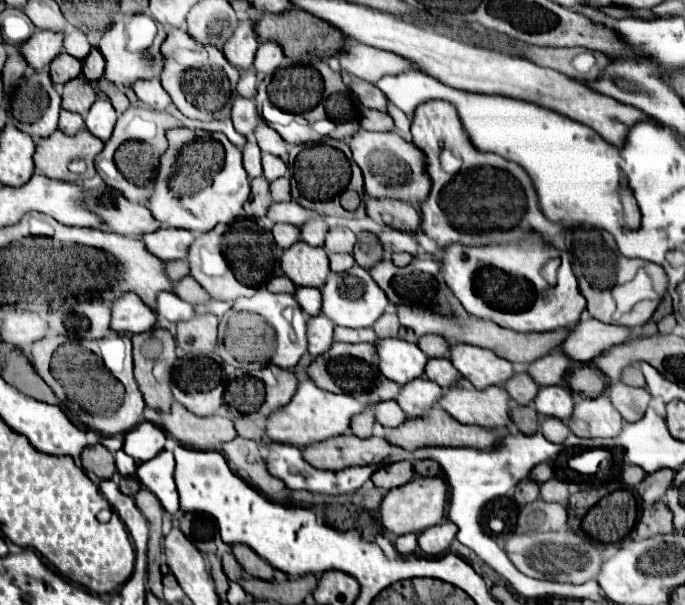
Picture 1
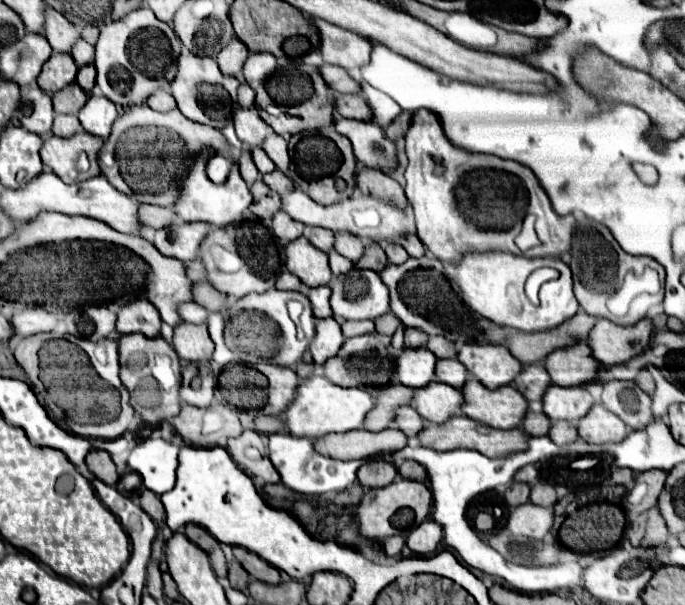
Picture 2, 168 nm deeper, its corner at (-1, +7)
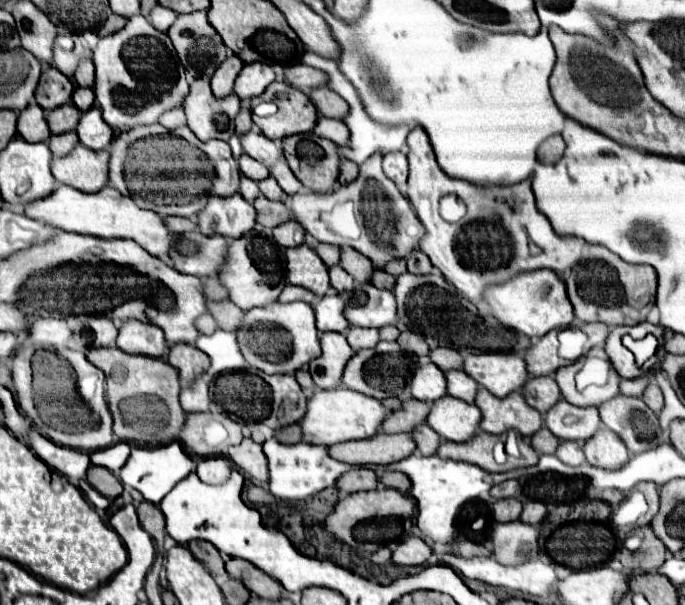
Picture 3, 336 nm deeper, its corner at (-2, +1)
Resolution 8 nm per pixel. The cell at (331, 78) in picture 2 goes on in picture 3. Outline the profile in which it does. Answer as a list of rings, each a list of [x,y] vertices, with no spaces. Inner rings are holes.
[[[291,64],[291,66],[285,66],[285,82],[295,86],[297,90],[309,94],[309,90],[313,90],[313,88],[327,86],[329,76],[323,74],[321,70],[315,70],[305,64]]]

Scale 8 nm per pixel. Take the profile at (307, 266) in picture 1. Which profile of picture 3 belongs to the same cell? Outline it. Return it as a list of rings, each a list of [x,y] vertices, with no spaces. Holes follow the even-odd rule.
[[[307,244],[287,250],[287,278],[295,286],[303,286],[317,296],[325,296],[331,288],[327,266]]]

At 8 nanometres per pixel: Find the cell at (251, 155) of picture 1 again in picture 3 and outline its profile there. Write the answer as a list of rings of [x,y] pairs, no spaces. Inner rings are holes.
[[[241,176],[241,188],[239,188],[239,192],[243,194],[243,198],[247,202],[253,202],[261,194],[259,188],[257,188],[257,182],[251,180],[251,178],[247,178],[247,176]]]

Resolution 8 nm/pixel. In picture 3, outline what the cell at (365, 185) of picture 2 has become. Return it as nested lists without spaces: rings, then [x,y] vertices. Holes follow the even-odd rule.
[[[343,160],[341,164],[341,176],[339,176],[339,182],[341,184],[351,184],[359,174],[359,166],[351,160]]]

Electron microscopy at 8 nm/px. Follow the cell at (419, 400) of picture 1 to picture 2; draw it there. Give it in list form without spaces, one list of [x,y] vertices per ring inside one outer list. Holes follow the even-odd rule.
[[[442,382],[428,384],[426,388],[418,388],[414,392],[414,408],[422,418],[434,424],[444,424],[454,416],[462,416],[460,410],[462,404],[464,404],[462,392]]]

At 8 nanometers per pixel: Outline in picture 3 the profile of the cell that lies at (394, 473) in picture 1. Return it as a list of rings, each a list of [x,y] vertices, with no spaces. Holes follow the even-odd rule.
[[[359,468],[359,470],[349,470],[337,480],[337,488],[343,494],[353,494],[353,492],[363,492],[363,490],[375,490],[379,486],[379,478],[371,468]]]

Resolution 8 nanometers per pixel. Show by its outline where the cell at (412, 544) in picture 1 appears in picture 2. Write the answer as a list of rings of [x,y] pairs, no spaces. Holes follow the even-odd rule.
[[[390,536],[386,540],[382,540],[382,548],[386,556],[398,556],[400,550],[404,548],[404,536]]]

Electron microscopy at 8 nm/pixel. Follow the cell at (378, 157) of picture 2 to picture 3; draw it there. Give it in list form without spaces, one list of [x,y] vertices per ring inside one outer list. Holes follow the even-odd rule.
[[[319,116],[319,122],[313,132],[321,138],[333,140],[337,146],[347,146],[347,138],[351,138],[351,134],[347,134],[347,126],[343,126],[341,120],[331,120],[323,116]]]

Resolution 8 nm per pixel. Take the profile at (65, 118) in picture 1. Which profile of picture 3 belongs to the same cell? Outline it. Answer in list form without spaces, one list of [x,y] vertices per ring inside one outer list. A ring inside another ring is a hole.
[[[67,132],[67,134],[53,134],[49,138],[49,148],[55,156],[65,156],[73,150],[73,146],[79,142],[75,132]]]

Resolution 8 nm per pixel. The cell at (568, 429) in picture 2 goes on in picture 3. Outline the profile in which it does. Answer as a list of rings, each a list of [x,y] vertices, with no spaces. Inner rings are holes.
[[[561,442],[557,448],[557,458],[569,466],[579,466],[585,462],[585,454],[579,442]]]

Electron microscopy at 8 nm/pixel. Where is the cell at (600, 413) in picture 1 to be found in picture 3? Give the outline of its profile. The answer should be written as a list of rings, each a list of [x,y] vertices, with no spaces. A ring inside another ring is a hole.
[[[605,426],[597,430],[595,438],[583,442],[583,452],[587,462],[599,468],[619,468],[629,460],[629,450],[623,446],[623,440]]]

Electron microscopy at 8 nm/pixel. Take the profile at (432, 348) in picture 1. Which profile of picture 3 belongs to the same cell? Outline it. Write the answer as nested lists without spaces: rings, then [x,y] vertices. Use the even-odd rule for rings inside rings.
[[[435,348],[431,354],[429,354],[431,362],[437,364],[443,372],[447,370],[459,370],[463,366],[463,358],[457,350],[453,348]]]

